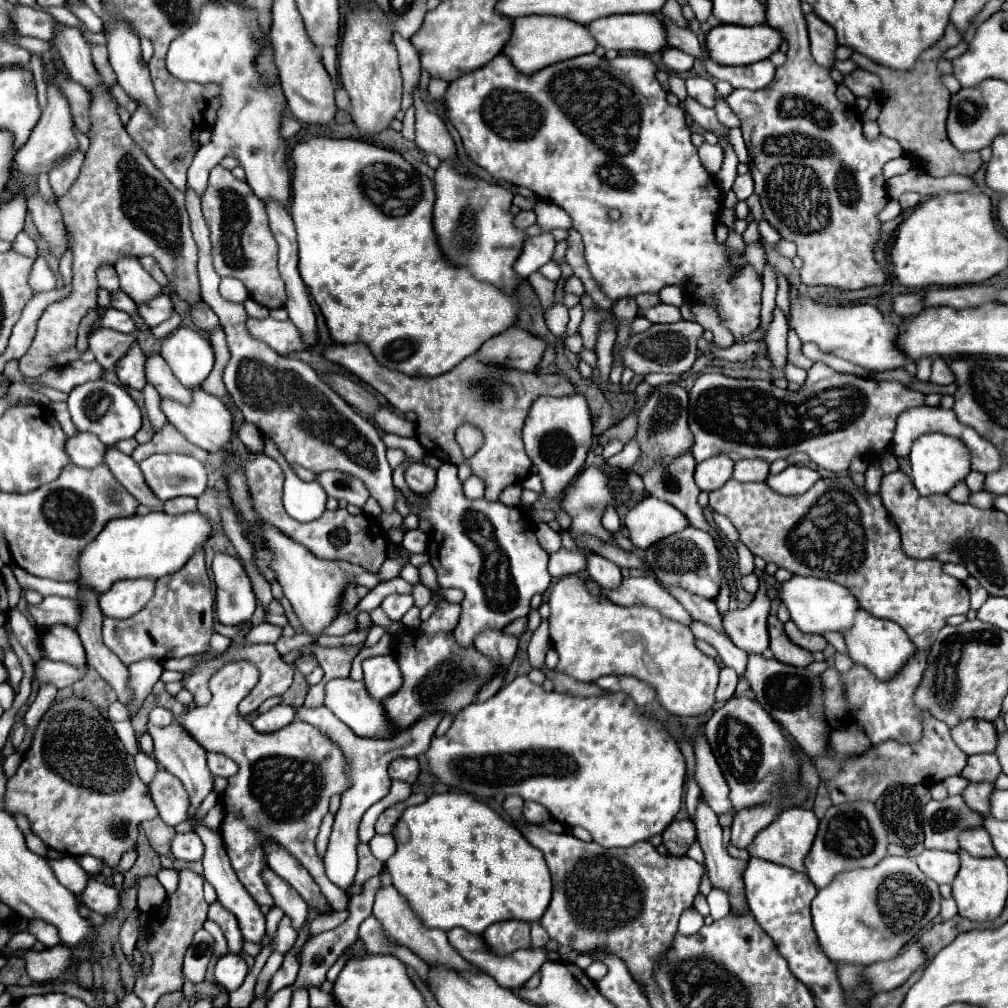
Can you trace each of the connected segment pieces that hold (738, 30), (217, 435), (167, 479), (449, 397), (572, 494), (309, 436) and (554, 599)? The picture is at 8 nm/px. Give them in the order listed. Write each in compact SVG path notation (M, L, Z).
M767 23L741 27L717 25L707 33L709 57L719 65L751 65L779 51L783 33Z
M191 387L193 391L193 401L189 405L175 403L173 399L161 399L161 411L165 413L167 421L185 435L187 441L203 447L205 451L219 451L229 447L229 439L233 433L233 419L229 409L213 395L205 393L201 387Z
M151 455L149 459L141 461L139 467L143 471L145 483L161 501L181 495L199 497L207 487L205 465L191 455Z
M329 345L323 349L323 355L345 367L349 373L359 377L363 383L379 391L395 409L401 413L417 413L417 439L423 445L425 453L435 455L445 463L459 465L463 461L461 447L455 441L455 431L463 423L479 427L483 433L483 445L469 459L473 475L485 483L485 499L495 501L499 493L513 483L521 483L529 475L531 459L523 449L521 429L527 419L531 403L541 397L565 397L573 395L573 385L563 375L541 375L541 373L523 373L497 365L483 365L475 357L463 359L449 373L439 377L409 377L397 371L391 371L375 361L367 345Z
M587 467L563 495L563 509L573 517L571 529L581 529L601 541L615 543L615 537L601 525L607 505L615 505L615 499L605 471L599 467Z
M187 191L187 213L191 219L191 231L199 245L199 281L201 299L217 313L219 323L227 335L227 347L231 359L223 371L223 383L241 409L245 421L255 423L279 449L289 465L301 465L315 473L329 469L343 471L361 479L371 495L379 501L385 513L395 511L395 487L391 481L393 469L385 459L385 445L373 423L345 403L331 387L327 387L319 375L303 361L283 357L275 353L267 343L253 339L245 327L247 313L243 304L225 301L217 287L221 277L211 263L209 227L201 213L201 199L195 191Z
M567 575L559 579L553 585L547 603L551 607L551 641L559 653L559 665L555 667L555 671L585 683L591 683L603 675L633 675L637 679L643 679L643 683L651 683L651 687L655 687L657 701L669 713L679 717L701 715L715 703L719 667L715 659L707 657L695 647L695 637L691 635L689 627L673 623L653 607L619 607L603 595L591 595L585 585L585 577L581 575Z

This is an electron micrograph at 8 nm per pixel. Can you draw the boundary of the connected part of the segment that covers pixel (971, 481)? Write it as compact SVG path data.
M969 473L969 477L965 479L965 483L969 485L969 489L975 493L975 491L985 491L985 477L981 473Z

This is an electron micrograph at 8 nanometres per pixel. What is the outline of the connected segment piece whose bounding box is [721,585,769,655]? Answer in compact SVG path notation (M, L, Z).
M761 585L753 603L745 609L727 611L723 617L723 627L731 641L739 645L749 655L761 655L769 647L767 635L767 617L769 617L769 599L765 587Z

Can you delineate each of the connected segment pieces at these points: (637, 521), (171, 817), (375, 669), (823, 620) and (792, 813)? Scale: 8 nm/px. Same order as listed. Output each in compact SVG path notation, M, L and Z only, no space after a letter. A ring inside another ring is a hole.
M645 497L625 515L625 529L629 531L629 541L637 549L647 549L655 541L683 531L687 527L685 515L673 505L659 501L655 497Z
M159 769L155 773L155 779L149 783L149 797L155 803L159 817L175 827L181 821L187 821L187 809L189 809L189 797L181 785L181 781Z
M375 655L365 659L363 675L369 695L377 701L383 701L387 695L393 695L403 685L403 677L393 655Z
M793 575L789 581L781 583L779 599L787 607L787 611L791 615L791 621L803 633L819 631L817 635L821 635L825 631L839 631L839 633L843 633L845 629L849 629L853 625L855 611L859 609L855 597L851 595L851 591L847 591L847 587L843 587L839 583L833 583L829 579L817 579L817 577Z
M789 807L789 809L781 811L779 817L771 825L767 825L765 829L761 829L755 835L755 839L749 843L747 851L749 851L751 857L771 861L771 863L777 863L777 865L785 865L785 867L791 867L793 871L805 873L803 859L807 857L807 853L813 845L817 825L819 825L819 819L815 817L813 811L803 809L803 807Z

